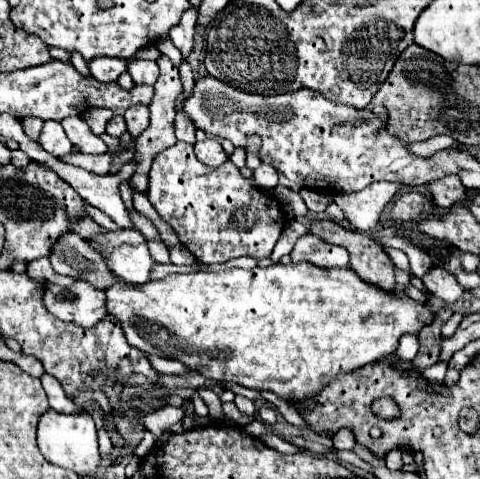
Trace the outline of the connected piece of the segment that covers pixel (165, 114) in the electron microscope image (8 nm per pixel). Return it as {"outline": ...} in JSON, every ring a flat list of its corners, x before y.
{"outline":[[162,56,160,60,156,60,158,68,160,68,160,76,154,84,154,98,150,102,150,126,136,138,136,156,134,160,138,162,138,168,132,176,132,186,140,192,146,192,148,188,148,170,150,170,150,162,152,158,162,152,164,148,176,144,176,136,174,136,174,114,176,114,176,98,182,92,182,84,180,84,180,76,178,76,178,68,166,58]]}

